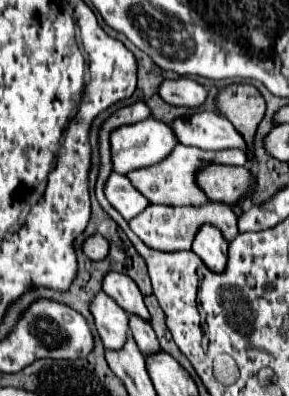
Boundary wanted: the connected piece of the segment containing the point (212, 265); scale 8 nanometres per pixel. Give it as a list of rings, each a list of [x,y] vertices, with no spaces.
[[[210,224],[200,226],[200,230],[194,236],[192,250],[204,260],[204,264],[212,272],[224,270],[226,254],[228,254],[228,242],[216,226],[210,226]]]

